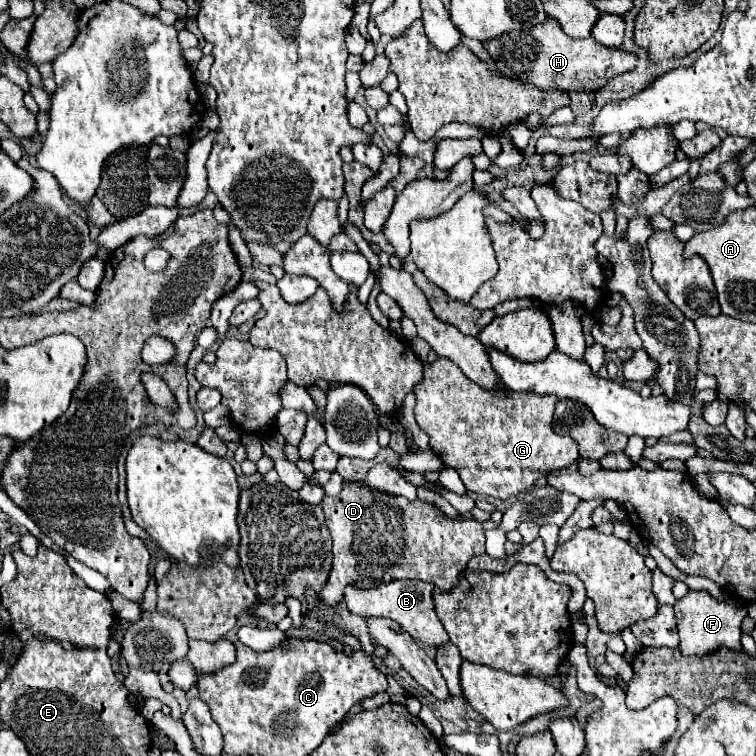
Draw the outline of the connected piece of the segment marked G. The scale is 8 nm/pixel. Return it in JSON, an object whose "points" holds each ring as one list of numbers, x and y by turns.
{"points":[[438,357,434,363,424,363,424,377,412,387,416,397,416,423,428,433,430,449,442,459,446,467,458,471,468,491,490,495,496,499,508,499,532,487,540,475,558,473,580,459,580,451,572,437,558,435,552,427,552,413,558,403,558,397,538,395,538,393,512,393,504,389,504,383,498,379,494,393,480,389,480,385,468,381,460,367,444,357]]}

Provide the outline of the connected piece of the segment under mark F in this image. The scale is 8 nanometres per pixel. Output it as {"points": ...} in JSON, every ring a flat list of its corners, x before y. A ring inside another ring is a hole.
{"points":[[688,591,682,599,674,605,676,619,678,619,678,633,680,633,680,651,690,655,706,655,716,651,718,647,728,649,742,649,740,645,740,623,746,617,746,607,740,603,728,603,714,599,708,591]]}

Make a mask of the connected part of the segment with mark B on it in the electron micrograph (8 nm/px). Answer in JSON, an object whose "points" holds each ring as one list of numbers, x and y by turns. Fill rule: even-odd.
{"points":[[392,581,378,585,374,589,356,589,356,585,348,585,344,589,344,601,348,609,360,617,388,617,400,623,402,629,406,629,416,641,424,645,438,647,448,641,448,633,438,619,434,607,432,607,432,583,424,581]]}

